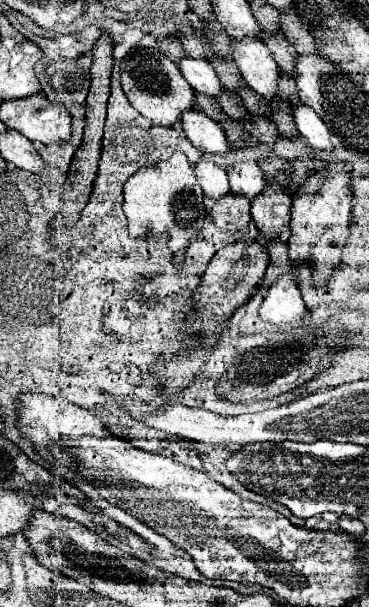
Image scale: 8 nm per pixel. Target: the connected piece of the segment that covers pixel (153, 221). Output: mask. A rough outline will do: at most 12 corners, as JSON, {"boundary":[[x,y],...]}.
{"boundary":[[183,152],[123,186],[129,234],[169,232],[183,258],[203,226],[203,190]]}

